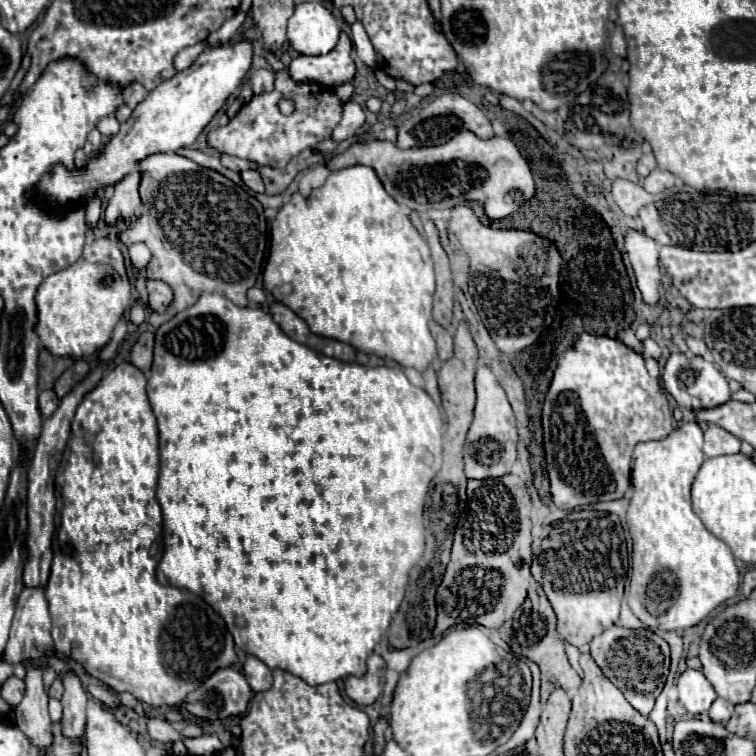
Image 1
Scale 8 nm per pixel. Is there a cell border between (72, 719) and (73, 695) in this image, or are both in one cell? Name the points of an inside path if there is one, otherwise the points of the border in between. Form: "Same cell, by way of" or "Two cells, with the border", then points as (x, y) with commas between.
Same cell, by way of (69, 708)

